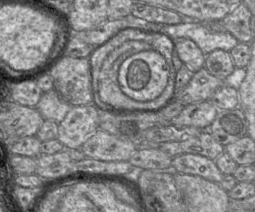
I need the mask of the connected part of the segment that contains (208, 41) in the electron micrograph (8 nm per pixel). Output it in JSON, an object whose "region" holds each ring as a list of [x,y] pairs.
{"region":[[[184,20],[175,25],[163,25],[161,31],[168,33],[175,39],[191,39],[204,55],[214,50],[230,52],[239,41],[227,31],[213,31],[204,23]]]}

